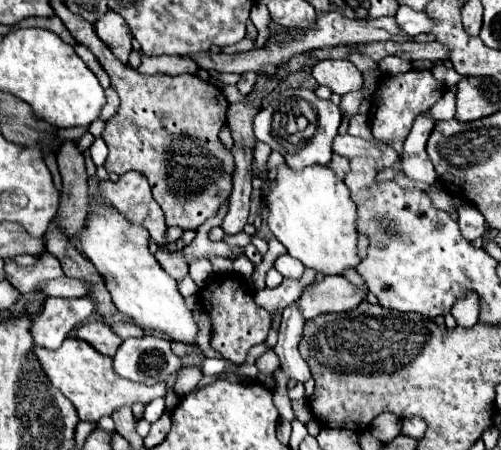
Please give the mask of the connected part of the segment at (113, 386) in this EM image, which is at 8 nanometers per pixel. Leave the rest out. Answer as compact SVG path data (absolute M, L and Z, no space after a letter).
M66 338L58 350L46 350L36 346L34 354L40 358L40 364L50 382L74 404L78 418L92 424L98 424L102 416L112 416L114 410L122 406L134 406L136 402L142 402L146 406L154 398L164 398L168 392L166 382L146 386L118 376L110 356L96 352L88 342L78 338Z

